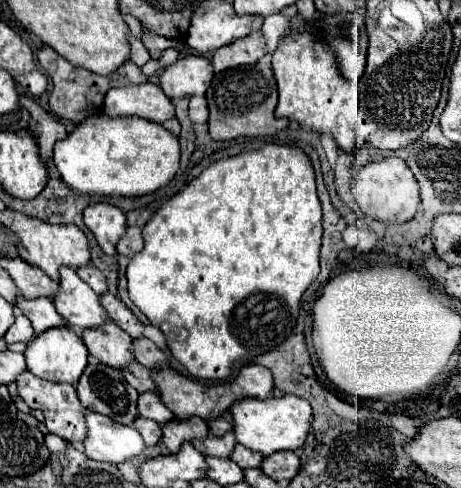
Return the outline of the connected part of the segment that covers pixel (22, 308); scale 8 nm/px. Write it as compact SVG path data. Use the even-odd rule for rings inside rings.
M18 299L18 311L32 321L32 327L38 335L48 329L68 327L66 319L62 319L62 315L56 311L52 299Z

